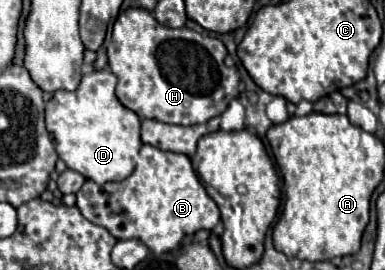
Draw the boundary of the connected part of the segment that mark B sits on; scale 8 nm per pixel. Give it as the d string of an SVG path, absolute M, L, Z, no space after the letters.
M143 145L137 167L127 179L119 183L105 183L105 185L97 185L95 181L87 179L83 187L77 191L77 207L85 219L105 227L115 239L135 237L141 239L151 251L171 251L183 241L185 235L193 235L199 229L211 231L219 223L219 207L207 195L203 183L199 181L197 173L191 167L189 157L173 151L161 151L153 145Z

